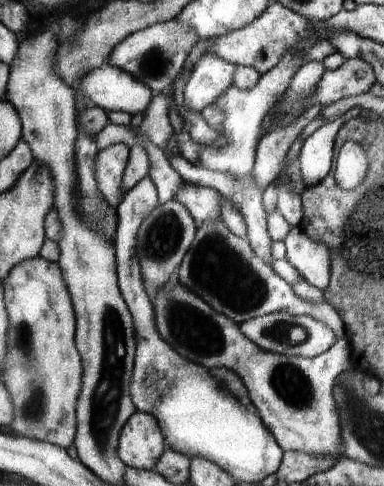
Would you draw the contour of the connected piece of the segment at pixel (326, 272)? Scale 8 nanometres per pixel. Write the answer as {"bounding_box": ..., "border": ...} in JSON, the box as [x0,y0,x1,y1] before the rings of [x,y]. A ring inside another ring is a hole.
{"bounding_box":[283,227,331,290],"border":[[[290,227],[288,236],[283,240],[285,259],[296,268],[307,284],[326,290],[330,282],[331,268],[328,246],[314,242],[303,229]]]}

